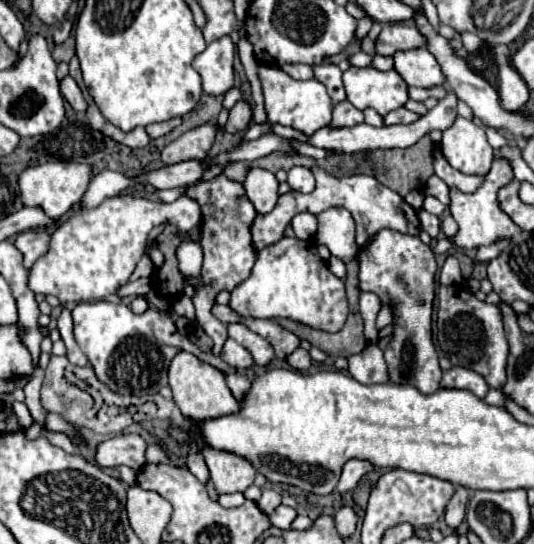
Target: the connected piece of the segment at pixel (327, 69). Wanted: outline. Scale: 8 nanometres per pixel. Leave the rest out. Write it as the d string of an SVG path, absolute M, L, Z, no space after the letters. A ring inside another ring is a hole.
M318 63L318 65L312 65L314 69L314 77L326 85L328 89L328 95L334 103L338 101L344 101L346 99L346 93L344 93L344 85L342 85L342 71L332 65L332 63Z

